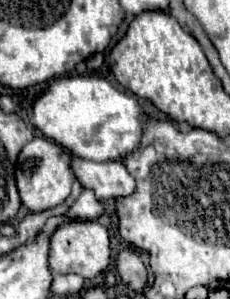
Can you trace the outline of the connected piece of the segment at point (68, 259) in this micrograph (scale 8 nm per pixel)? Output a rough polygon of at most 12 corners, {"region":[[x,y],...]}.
{"region":[[68,222],[50,240],[52,272],[96,278],[110,266],[108,232]]}

